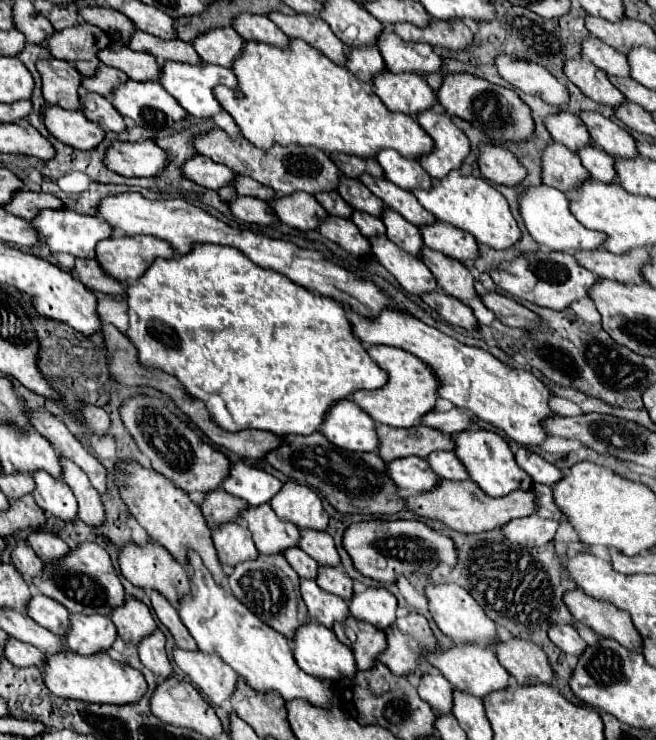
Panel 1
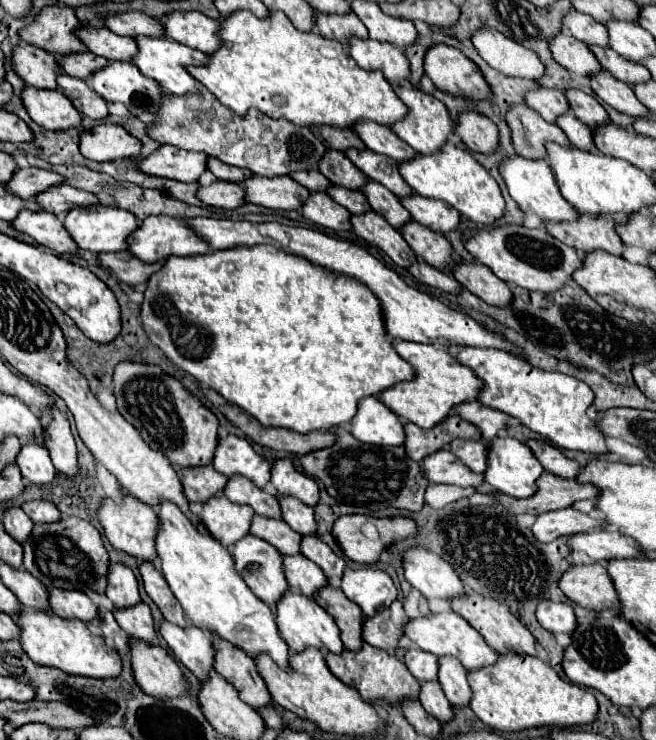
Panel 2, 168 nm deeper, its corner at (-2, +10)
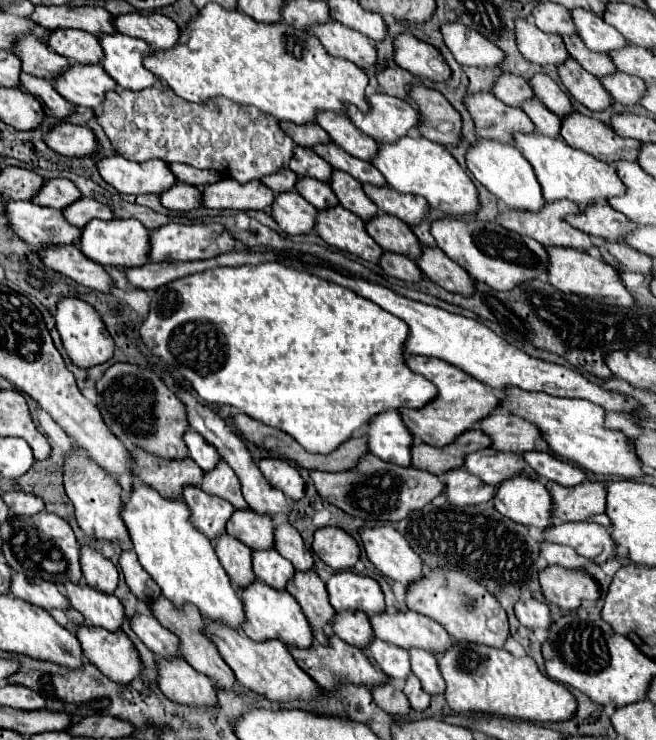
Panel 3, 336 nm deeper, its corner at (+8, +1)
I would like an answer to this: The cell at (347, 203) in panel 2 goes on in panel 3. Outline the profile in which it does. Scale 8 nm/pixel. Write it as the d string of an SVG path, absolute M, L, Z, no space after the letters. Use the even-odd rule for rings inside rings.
M300 178L298 180L298 192L318 210L328 210L338 206L338 198L332 192L332 188L326 182L318 182L314 178Z

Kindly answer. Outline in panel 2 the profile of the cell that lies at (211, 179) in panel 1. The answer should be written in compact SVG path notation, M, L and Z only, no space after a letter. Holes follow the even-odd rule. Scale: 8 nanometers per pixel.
M162 145L146 159L140 159L136 167L152 177L174 179L182 183L196 183L206 171L206 155L198 151L184 151L172 145Z

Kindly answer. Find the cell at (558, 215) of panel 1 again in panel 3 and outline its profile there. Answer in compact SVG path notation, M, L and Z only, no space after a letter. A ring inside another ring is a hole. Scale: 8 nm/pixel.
M478 138L478 144L474 144L466 154L466 164L468 170L474 174L474 178L482 182L508 208L526 210L526 212L540 212L544 208L544 196L538 186L538 180L534 178L534 170L530 162L522 158L518 148Z

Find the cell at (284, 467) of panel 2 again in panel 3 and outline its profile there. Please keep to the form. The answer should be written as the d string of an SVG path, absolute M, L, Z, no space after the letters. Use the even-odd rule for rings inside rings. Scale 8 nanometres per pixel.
M264 458L258 466L270 486L282 490L288 500L298 502L304 498L304 480L292 462L284 458Z

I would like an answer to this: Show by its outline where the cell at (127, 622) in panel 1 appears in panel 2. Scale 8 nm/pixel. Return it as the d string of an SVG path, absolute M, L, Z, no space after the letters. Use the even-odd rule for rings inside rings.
M112 563L108 565L108 589L106 595L118 609L132 607L140 603L140 593L138 593L138 581L132 573L130 567L122 563Z

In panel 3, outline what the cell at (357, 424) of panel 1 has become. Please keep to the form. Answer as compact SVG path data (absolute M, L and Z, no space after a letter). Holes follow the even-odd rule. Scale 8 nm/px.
M396 410L376 414L366 424L366 438L368 450L374 456L400 466L410 466L410 446L414 438L410 436L408 428L400 422Z

